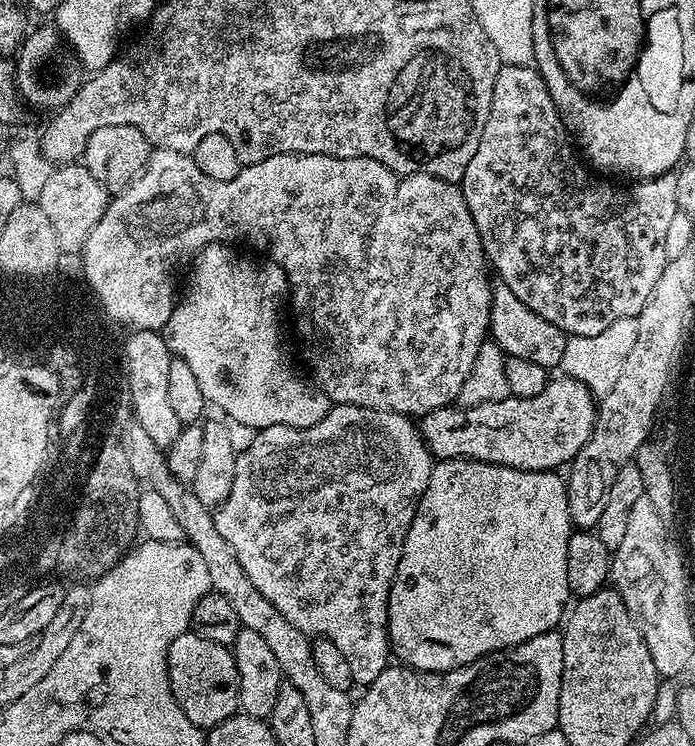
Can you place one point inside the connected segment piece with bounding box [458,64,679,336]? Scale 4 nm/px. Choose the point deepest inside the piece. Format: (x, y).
(582, 252)

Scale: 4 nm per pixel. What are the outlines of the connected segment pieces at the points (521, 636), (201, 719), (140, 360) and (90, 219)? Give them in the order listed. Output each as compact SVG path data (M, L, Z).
M454 457L447 460L436 460L432 466L430 474L430 482L426 482L426 490L422 494L422 498L418 502L418 510L414 510L414 522L410 526L410 530L406 534L406 542L402 546L402 558L398 564L396 578L392 583L392 594L388 599L388 639L391 647L401 656L403 663L409 668L416 669L417 672L449 672L451 668L460 668L464 664L473 664L474 661L480 660L483 656L490 656L499 653L501 650L512 648L516 644L522 643L523 640L534 638L543 632L551 632L561 623L562 617L566 612L566 605L570 600L568 590L568 579L566 578L566 546L568 539L572 537L574 525L570 514L568 513L568 490L566 480L563 475L557 474L555 471L524 471L520 468L504 467L501 464L490 464L486 461L465 459L463 457Z
M195 630L183 632L168 648L168 680L186 718L200 728L215 729L224 720L237 715L240 671L236 665L236 653L229 645L202 638Z
M133 331L125 350L125 358L130 367L130 389L132 408L136 409L138 419L149 425L151 439L157 442L173 442L182 429L174 406L170 406L170 362L174 359L168 348L168 341L160 332Z
M68 162L57 167L47 179L39 198L39 205L46 210L46 218L54 226L54 234L58 234L61 253L79 253L83 249L86 238L90 238L90 230L98 226L102 214L108 209L110 193L84 168L83 163Z

